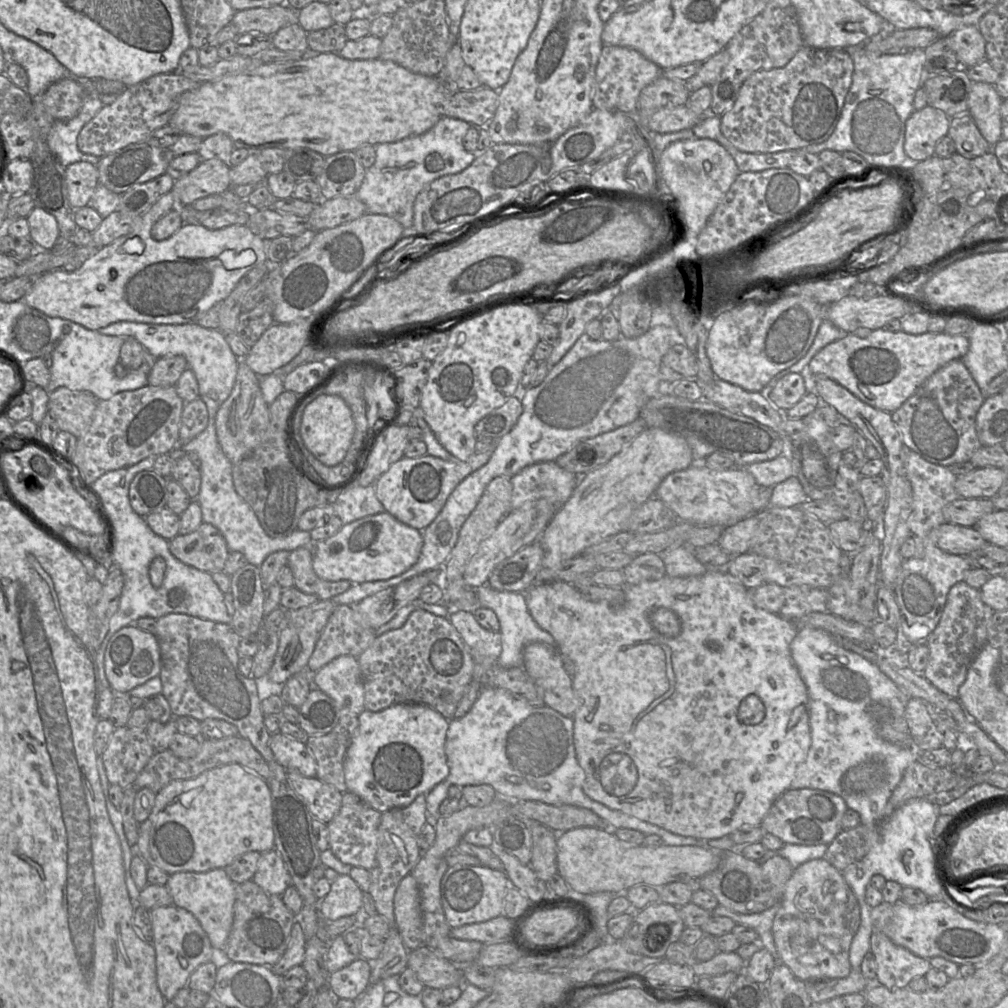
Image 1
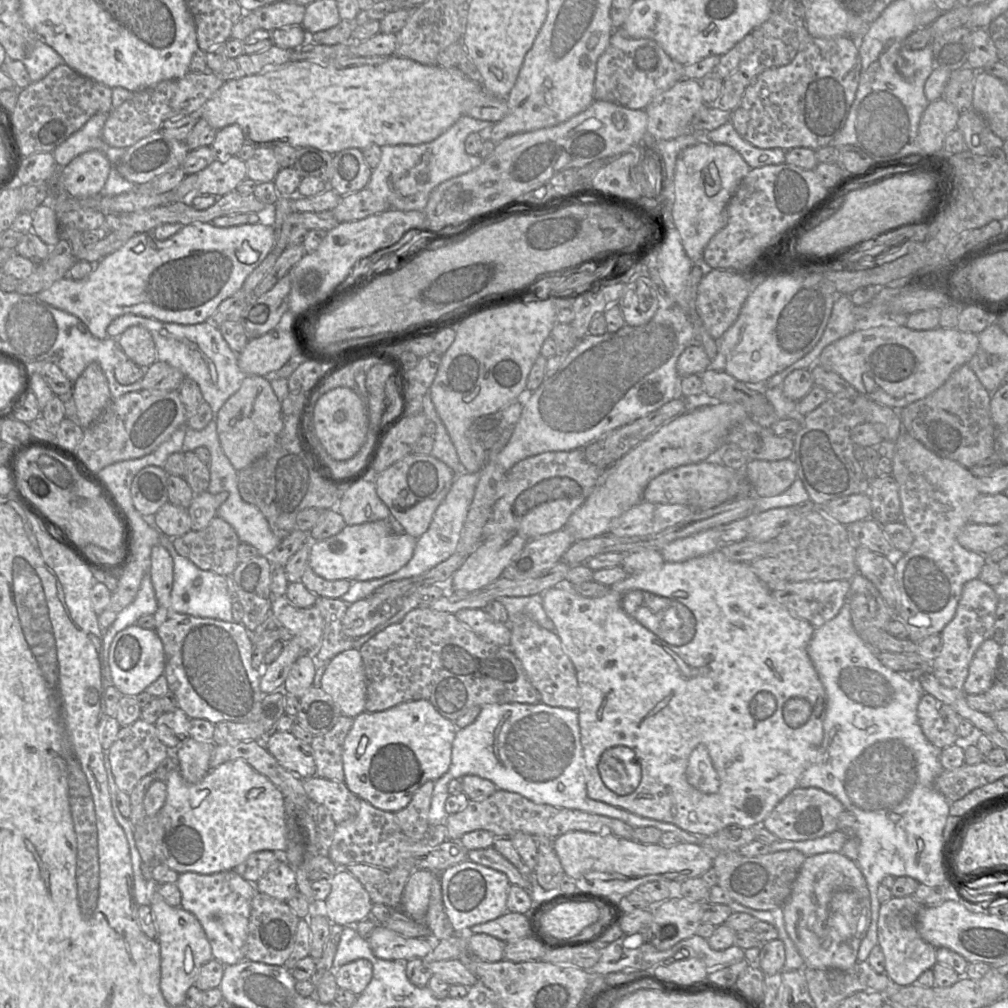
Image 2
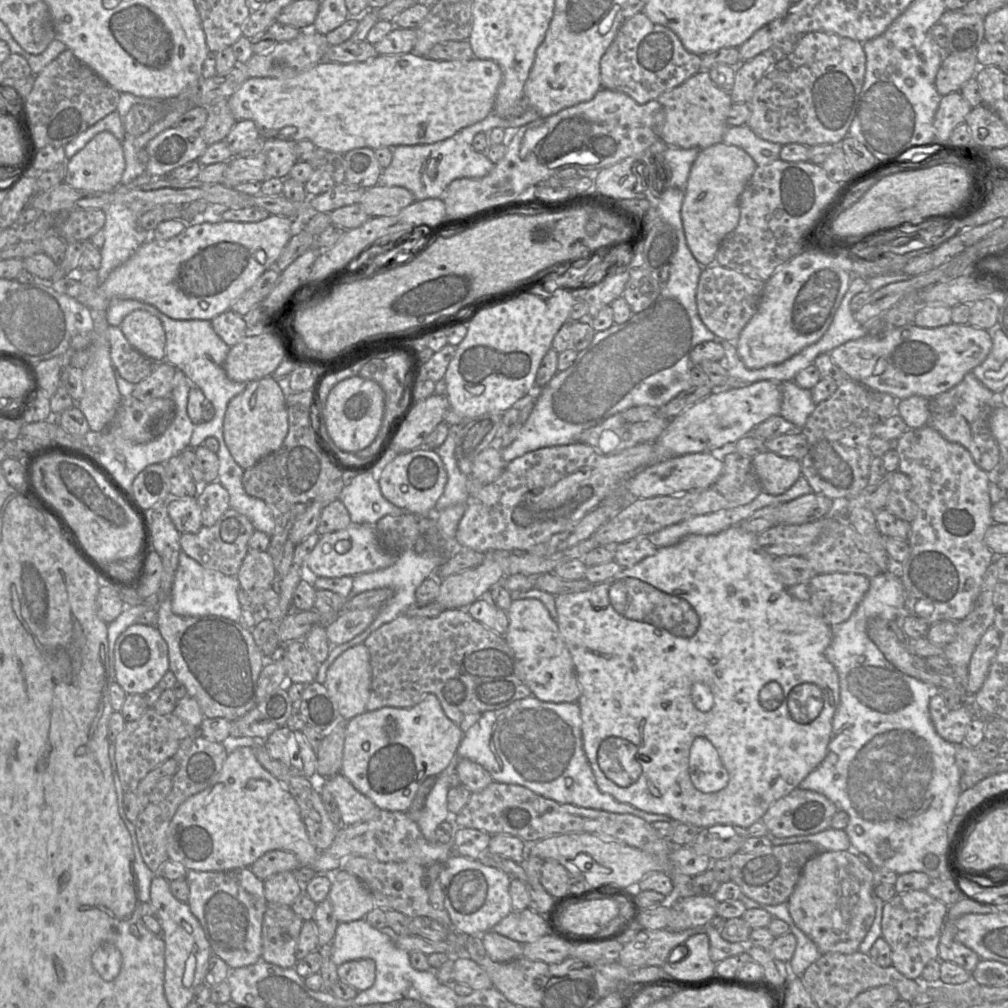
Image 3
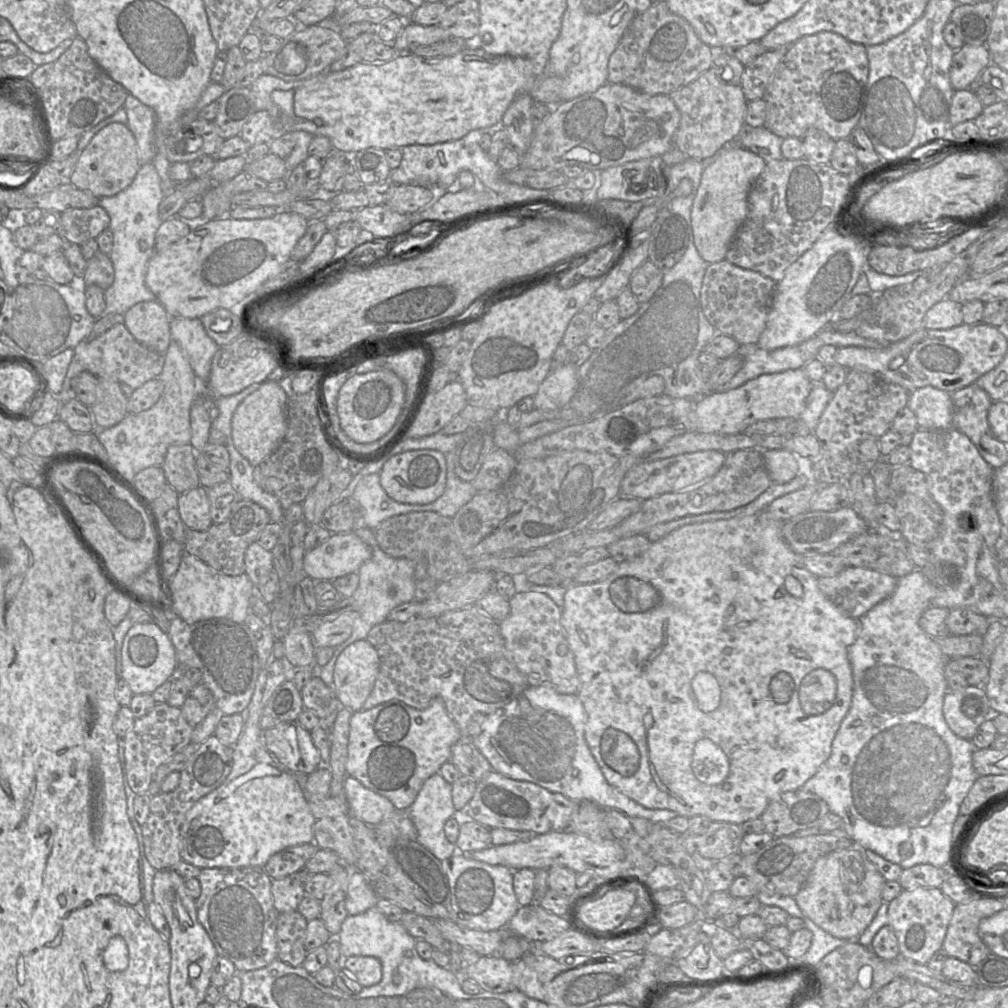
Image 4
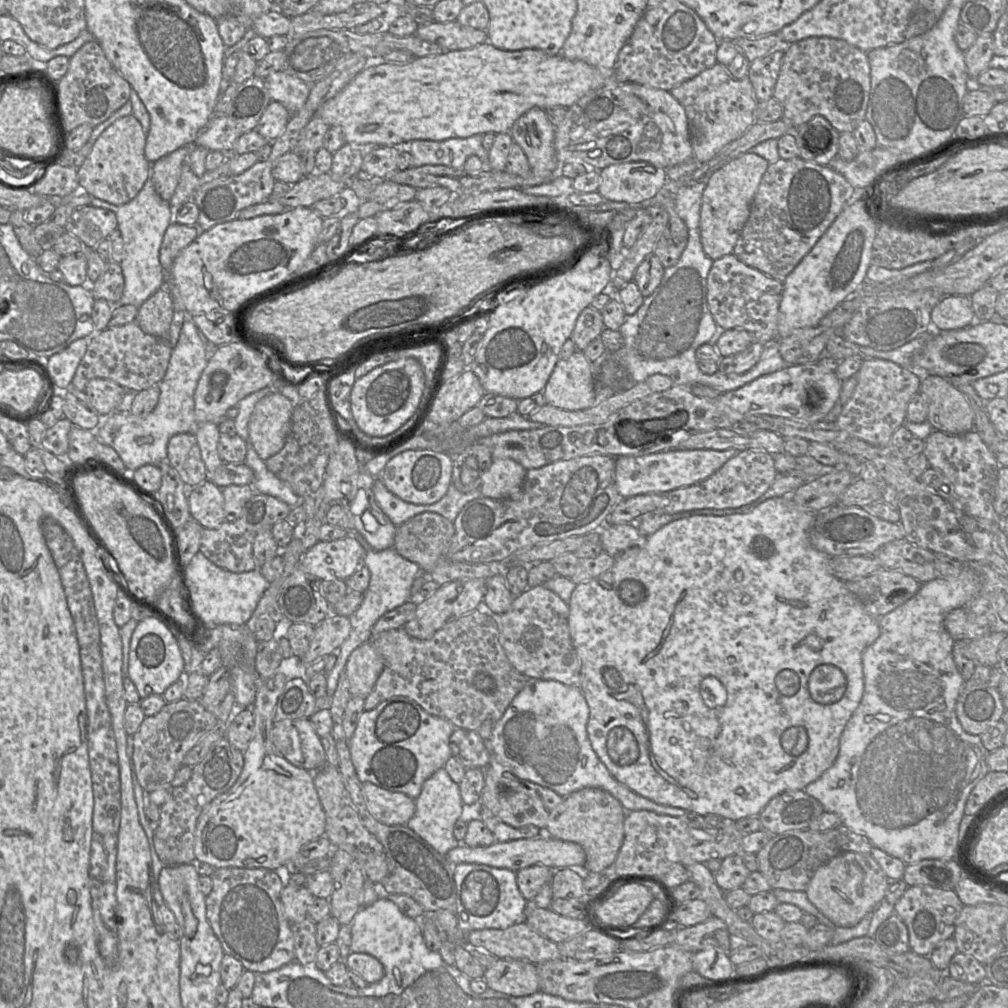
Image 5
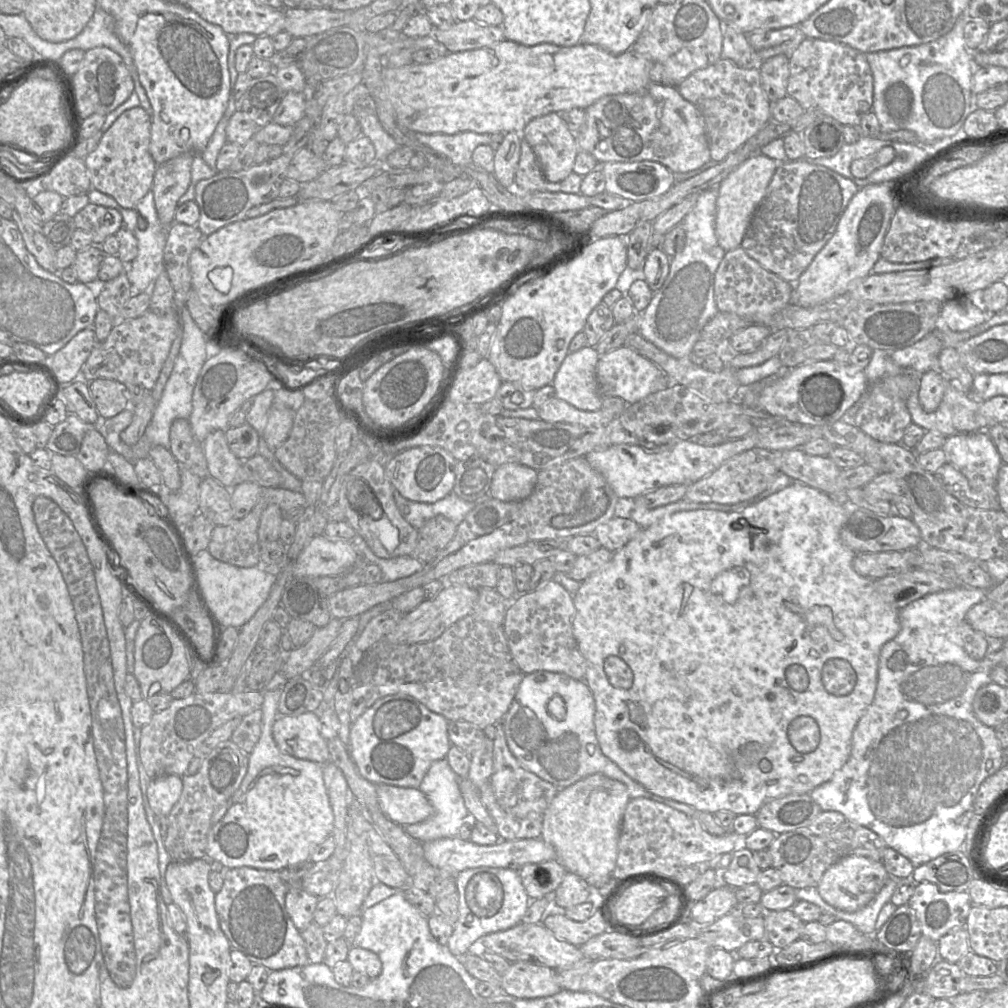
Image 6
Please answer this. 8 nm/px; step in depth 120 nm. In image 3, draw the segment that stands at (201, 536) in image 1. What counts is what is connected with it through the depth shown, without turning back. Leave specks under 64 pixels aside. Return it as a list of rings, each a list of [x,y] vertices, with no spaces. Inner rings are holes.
[[[228,508],[211,527],[202,527],[197,533],[183,533],[180,548],[202,567],[221,572],[226,576],[236,576],[243,559],[248,553],[248,541],[255,529],[243,514]]]

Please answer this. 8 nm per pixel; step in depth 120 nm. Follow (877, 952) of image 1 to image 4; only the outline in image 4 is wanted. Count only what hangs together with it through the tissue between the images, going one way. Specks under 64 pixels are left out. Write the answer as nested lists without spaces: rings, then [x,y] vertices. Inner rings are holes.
[[[940,888],[903,889],[888,904],[888,925],[897,937],[900,956],[919,964],[927,964],[932,955],[943,947],[955,906],[956,904]]]

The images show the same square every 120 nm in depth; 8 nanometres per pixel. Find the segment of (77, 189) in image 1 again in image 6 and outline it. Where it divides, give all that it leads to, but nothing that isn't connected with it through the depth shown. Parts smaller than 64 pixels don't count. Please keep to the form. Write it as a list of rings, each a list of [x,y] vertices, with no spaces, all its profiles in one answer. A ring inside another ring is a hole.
[[[141,106],[124,111],[103,134],[97,147],[84,158],[92,188],[111,196],[120,206],[134,209],[137,203],[151,190],[157,168],[157,164],[149,151],[150,138],[150,115]]]

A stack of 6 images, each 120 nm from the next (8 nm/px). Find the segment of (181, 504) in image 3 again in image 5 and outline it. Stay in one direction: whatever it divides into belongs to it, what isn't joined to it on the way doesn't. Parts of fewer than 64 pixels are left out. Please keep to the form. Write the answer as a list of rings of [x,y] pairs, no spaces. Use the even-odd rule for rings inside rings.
[[[206,480],[194,487],[187,501],[191,518],[196,520],[204,529],[216,529],[225,521],[222,491],[213,482]]]

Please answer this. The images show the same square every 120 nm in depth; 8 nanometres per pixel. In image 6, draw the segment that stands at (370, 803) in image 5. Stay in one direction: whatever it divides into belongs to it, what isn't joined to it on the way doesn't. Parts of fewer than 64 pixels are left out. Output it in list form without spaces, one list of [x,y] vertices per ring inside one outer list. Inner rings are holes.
[[[377,784],[381,811],[403,827],[422,822],[434,814],[434,808],[419,788]]]

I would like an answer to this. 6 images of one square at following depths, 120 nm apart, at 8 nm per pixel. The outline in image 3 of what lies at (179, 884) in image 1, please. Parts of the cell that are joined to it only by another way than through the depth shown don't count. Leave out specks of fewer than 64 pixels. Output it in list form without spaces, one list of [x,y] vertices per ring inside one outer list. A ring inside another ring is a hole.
[[[250,868],[205,872],[188,870],[186,880],[190,890],[187,904],[204,930],[212,955],[225,961],[230,969],[253,965],[262,960],[262,922],[268,906],[264,881],[256,877]]]

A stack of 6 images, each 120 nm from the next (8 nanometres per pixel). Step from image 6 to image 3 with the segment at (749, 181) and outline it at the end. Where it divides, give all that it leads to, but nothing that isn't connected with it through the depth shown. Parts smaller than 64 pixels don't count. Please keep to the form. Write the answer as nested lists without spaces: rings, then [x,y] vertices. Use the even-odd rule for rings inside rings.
[[[720,142],[700,150],[689,173],[681,219],[688,247],[701,265],[715,261],[722,240],[736,228],[739,199],[756,168],[751,156],[734,145]]]

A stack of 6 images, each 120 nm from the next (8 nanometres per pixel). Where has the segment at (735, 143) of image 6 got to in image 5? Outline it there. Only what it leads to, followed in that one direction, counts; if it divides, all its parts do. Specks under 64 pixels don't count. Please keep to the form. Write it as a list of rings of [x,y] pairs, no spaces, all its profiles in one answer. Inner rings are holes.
[[[720,63],[674,87],[670,93],[684,107],[693,157],[701,163],[712,159],[723,147],[740,138],[755,123],[758,101],[748,77],[734,78]]]

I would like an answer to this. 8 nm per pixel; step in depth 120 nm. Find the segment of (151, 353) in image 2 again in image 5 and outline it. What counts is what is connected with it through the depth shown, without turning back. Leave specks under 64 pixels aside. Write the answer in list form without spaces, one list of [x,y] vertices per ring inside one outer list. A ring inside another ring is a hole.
[[[162,287],[138,307],[135,322],[146,334],[167,338],[173,313],[172,296]]]

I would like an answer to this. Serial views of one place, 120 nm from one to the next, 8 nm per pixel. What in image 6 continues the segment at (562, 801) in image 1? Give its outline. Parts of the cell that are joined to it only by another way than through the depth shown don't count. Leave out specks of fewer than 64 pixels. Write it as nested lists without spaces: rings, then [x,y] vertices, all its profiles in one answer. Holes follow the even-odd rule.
[[[550,671],[524,675],[516,696],[501,722],[509,750],[521,766],[541,779],[564,789],[596,773],[622,782],[631,799],[656,799],[656,794],[628,776],[606,757],[599,745],[594,724],[596,705],[584,680]],[[447,758],[432,763],[419,789],[433,806],[434,814],[422,822],[405,826],[406,833],[421,843],[441,838],[457,837],[460,827],[466,822],[466,818],[470,813],[464,804],[458,784],[458,777],[450,767]]]

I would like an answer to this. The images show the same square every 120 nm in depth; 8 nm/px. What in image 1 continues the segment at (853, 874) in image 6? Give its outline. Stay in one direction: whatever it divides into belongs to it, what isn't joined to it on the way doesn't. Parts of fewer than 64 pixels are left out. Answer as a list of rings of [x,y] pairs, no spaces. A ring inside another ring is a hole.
[[[824,858],[807,861],[794,869],[774,917],[772,935],[779,962],[786,965],[796,978],[804,982],[845,978],[852,970],[849,960],[850,946],[860,924],[859,902],[851,887],[846,883],[842,872]]]

